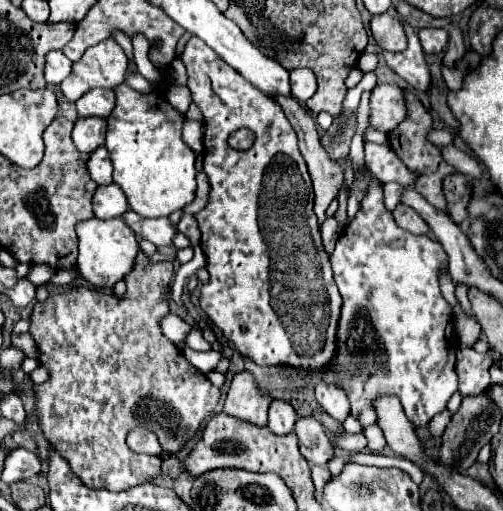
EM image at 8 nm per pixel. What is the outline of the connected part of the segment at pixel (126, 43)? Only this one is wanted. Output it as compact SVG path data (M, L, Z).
M120 30L113 31L112 38L123 48L128 58L128 62L134 62L131 39Z

